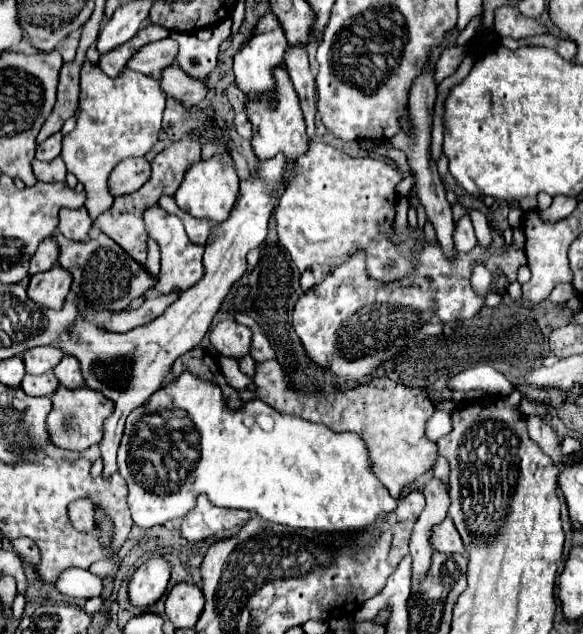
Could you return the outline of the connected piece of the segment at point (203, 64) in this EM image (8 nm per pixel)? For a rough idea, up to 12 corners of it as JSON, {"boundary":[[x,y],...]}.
{"boundary":[[231,18],[213,28],[211,40],[169,32],[179,50],[175,64],[195,80],[217,66],[219,44],[231,34]]}

